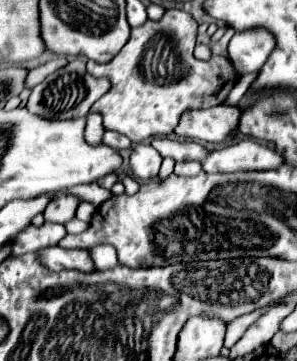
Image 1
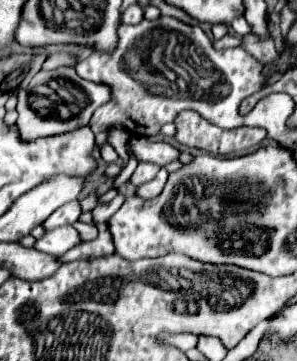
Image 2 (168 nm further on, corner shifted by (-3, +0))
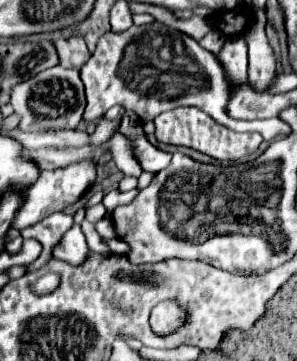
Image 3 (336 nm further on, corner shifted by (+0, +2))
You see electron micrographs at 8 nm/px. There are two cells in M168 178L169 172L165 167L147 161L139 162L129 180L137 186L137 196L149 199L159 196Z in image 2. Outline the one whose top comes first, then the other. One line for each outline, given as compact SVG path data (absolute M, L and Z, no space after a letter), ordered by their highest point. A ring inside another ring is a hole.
M139 162L138 167L134 170L129 180L134 186L144 185L145 182L154 180L160 169L161 166L155 162Z
M161 167L160 171L154 180L145 182L144 185L137 187L137 196L144 199L155 198L162 192L169 178L169 172L165 167Z

